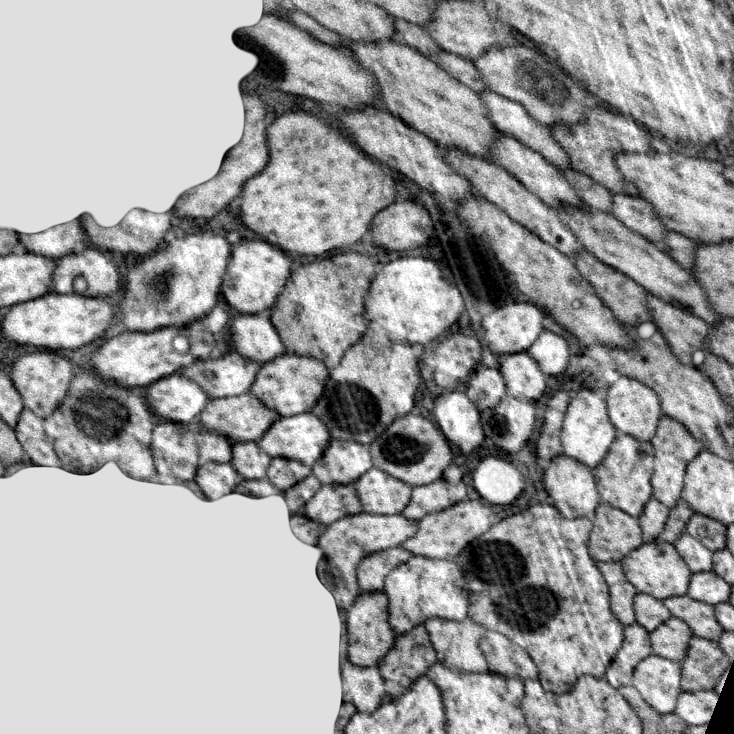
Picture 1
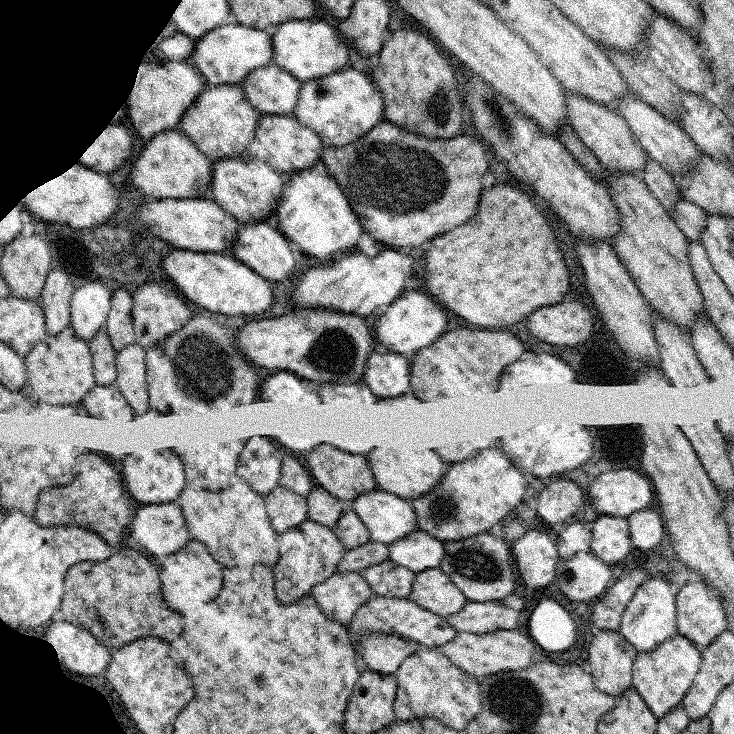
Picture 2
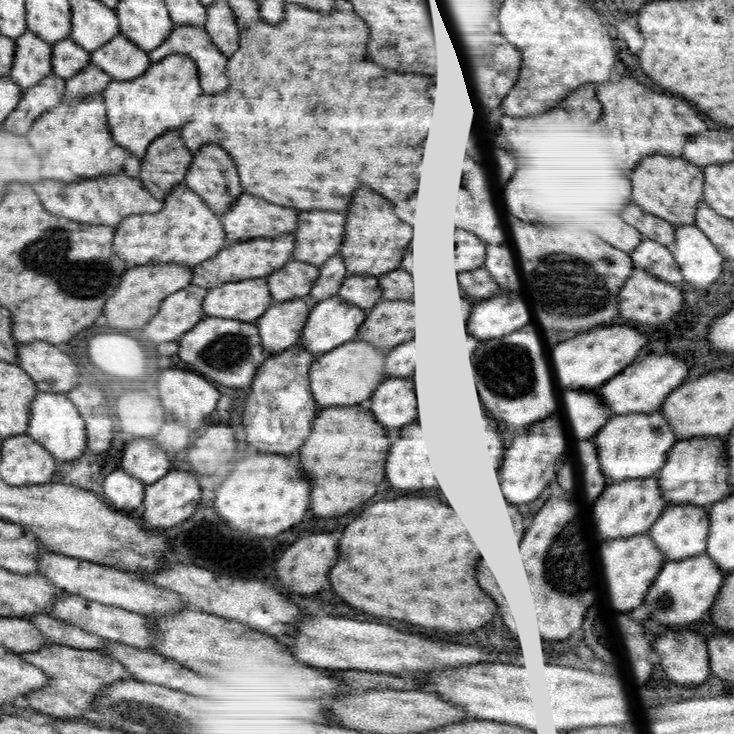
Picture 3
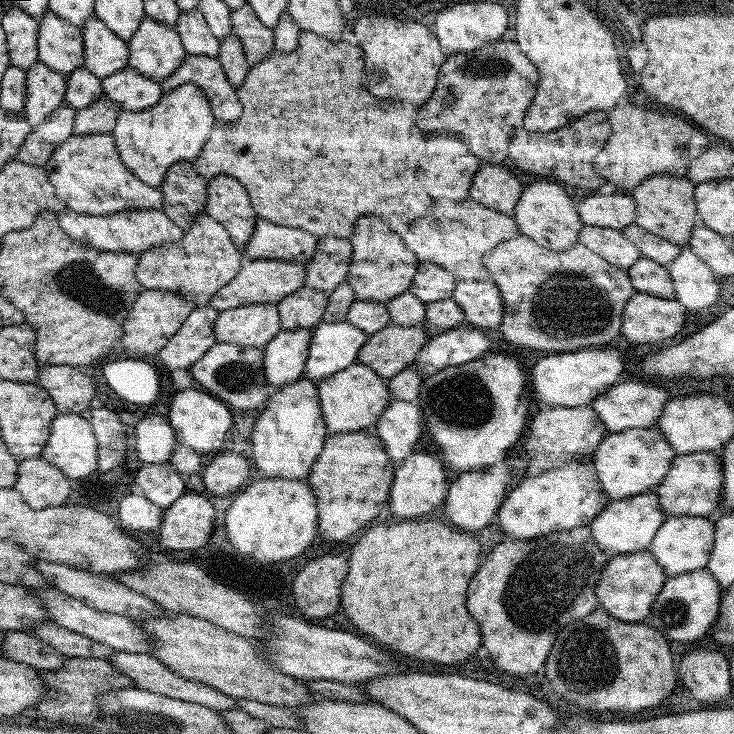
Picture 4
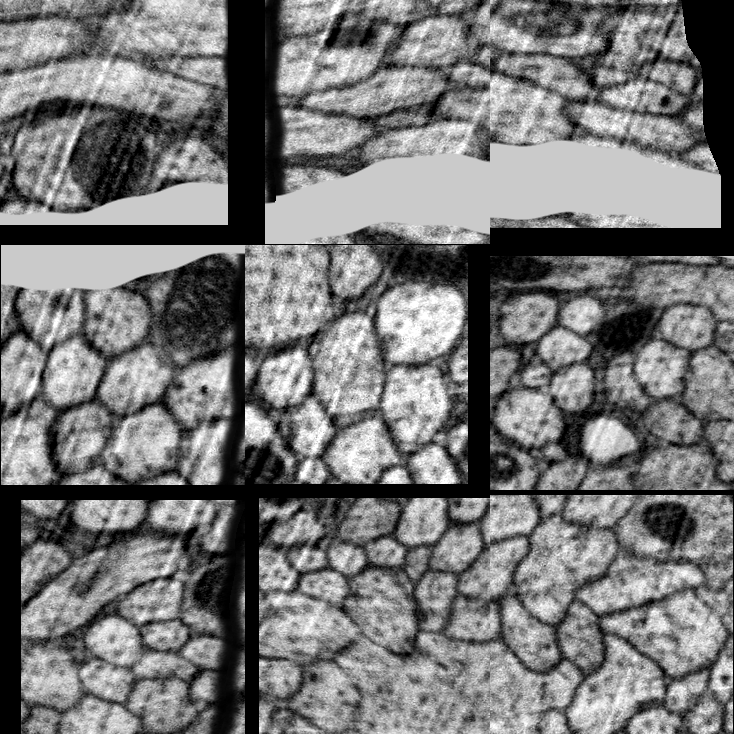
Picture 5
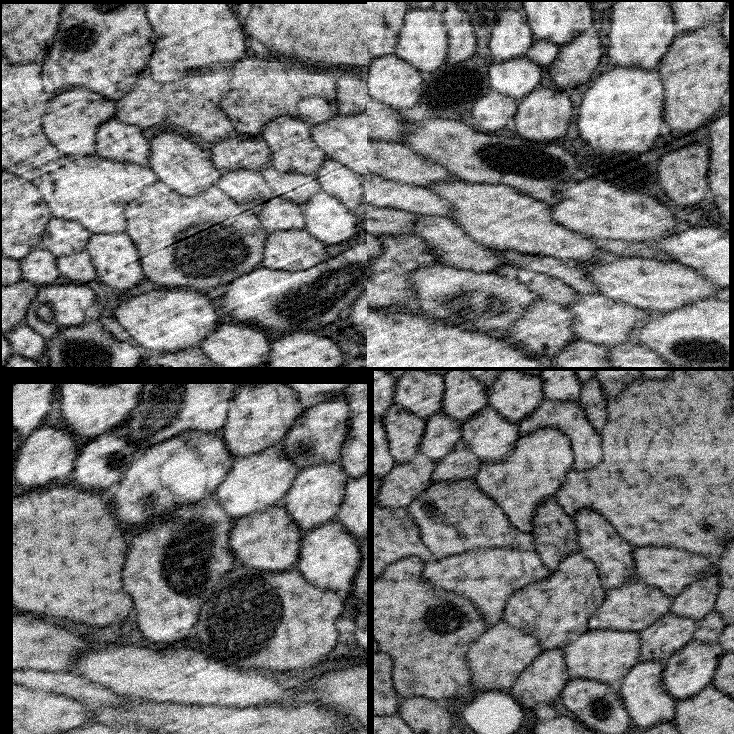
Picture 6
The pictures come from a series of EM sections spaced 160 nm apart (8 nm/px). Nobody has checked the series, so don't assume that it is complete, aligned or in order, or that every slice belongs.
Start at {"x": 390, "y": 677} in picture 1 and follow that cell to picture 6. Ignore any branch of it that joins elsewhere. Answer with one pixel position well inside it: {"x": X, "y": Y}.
{"x": 555, "y": 535}

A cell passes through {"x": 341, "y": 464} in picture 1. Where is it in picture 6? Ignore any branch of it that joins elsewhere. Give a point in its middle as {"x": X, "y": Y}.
{"x": 643, "y": 689}

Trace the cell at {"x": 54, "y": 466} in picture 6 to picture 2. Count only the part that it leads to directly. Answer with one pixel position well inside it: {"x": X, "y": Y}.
{"x": 413, "y": 321}

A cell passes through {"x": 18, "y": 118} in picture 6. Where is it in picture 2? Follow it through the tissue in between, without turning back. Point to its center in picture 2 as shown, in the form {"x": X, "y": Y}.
{"x": 271, "y": 680}

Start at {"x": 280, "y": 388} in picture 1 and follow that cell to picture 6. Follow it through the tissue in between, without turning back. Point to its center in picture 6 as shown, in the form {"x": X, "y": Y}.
{"x": 711, "y": 724}

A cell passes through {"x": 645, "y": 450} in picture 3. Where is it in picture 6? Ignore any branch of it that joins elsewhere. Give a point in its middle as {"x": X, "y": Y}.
{"x": 263, "y": 412}

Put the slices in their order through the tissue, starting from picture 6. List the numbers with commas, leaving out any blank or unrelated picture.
6, 5, 4, 3, 2, 1

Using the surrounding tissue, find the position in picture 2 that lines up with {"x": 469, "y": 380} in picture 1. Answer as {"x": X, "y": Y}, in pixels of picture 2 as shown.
{"x": 553, "y": 524}

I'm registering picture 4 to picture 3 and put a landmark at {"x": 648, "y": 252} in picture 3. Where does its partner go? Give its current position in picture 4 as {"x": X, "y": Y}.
{"x": 643, "y": 262}

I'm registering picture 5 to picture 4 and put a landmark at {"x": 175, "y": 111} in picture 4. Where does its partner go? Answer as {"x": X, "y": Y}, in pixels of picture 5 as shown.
{"x": 609, "y": 726}

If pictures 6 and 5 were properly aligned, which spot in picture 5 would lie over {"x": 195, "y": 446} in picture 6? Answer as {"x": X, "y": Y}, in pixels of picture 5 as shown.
{"x": 215, "y": 399}

